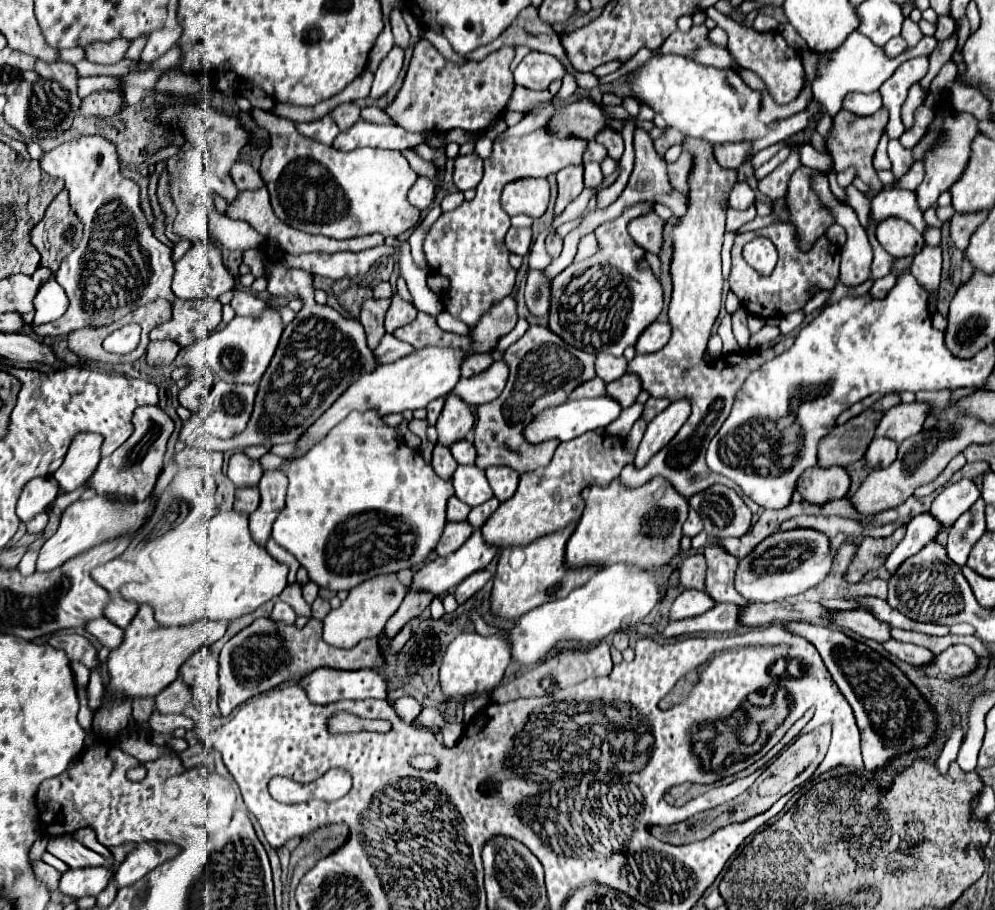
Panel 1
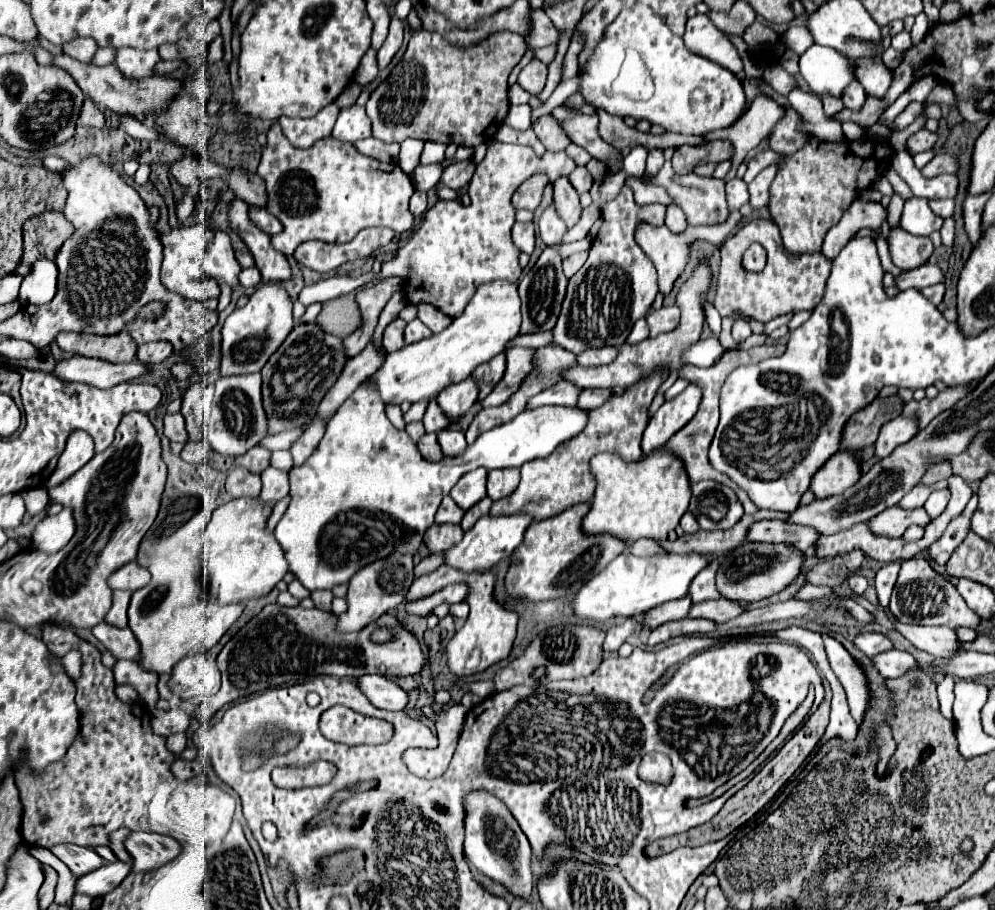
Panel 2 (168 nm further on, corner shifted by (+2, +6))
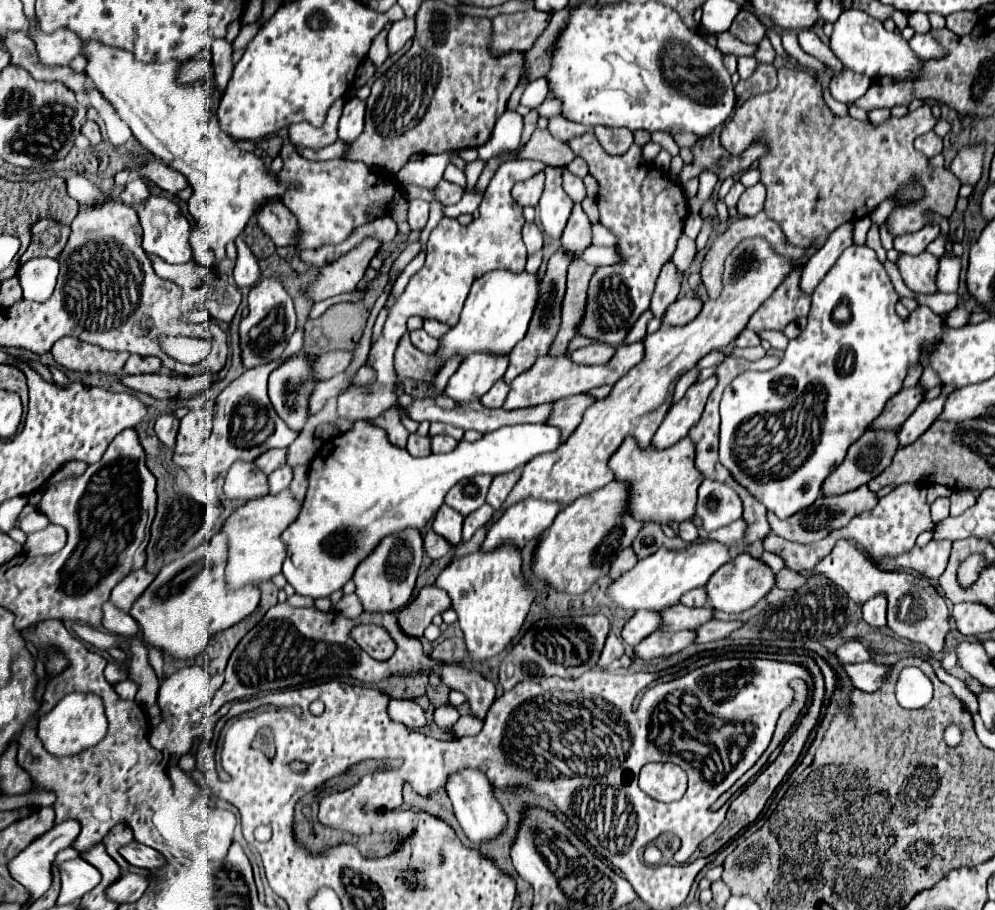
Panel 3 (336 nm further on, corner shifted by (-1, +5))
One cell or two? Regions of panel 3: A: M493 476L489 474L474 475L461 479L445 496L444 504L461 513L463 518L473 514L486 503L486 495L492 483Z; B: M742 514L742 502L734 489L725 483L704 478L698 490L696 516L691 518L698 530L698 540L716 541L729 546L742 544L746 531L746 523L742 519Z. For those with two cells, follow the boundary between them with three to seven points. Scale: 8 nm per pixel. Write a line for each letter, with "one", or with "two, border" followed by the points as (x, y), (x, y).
A: one
B: two, border (696, 517), (701, 520), (701, 525), (707, 531), (715, 530), (741, 518)

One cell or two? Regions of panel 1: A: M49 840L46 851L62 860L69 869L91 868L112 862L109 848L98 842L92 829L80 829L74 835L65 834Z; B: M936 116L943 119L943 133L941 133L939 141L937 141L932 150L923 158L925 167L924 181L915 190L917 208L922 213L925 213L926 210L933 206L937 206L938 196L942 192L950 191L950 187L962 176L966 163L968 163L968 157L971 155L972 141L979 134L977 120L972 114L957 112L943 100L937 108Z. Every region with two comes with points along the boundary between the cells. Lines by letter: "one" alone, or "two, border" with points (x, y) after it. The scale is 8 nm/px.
A: two, border (73, 835), (77, 841), (99, 853), (108, 862)
B: one

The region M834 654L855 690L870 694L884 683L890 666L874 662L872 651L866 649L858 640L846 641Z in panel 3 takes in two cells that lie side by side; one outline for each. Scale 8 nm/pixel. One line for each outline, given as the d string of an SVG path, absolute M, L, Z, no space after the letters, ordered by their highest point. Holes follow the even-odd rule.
M849 640L843 643L835 652L839 665L859 664L872 661L872 651L866 649L858 640Z
M867 661L859 664L842 665L843 671L851 679L851 685L855 690L873 693L885 681L885 676L890 666L878 665L878 663Z

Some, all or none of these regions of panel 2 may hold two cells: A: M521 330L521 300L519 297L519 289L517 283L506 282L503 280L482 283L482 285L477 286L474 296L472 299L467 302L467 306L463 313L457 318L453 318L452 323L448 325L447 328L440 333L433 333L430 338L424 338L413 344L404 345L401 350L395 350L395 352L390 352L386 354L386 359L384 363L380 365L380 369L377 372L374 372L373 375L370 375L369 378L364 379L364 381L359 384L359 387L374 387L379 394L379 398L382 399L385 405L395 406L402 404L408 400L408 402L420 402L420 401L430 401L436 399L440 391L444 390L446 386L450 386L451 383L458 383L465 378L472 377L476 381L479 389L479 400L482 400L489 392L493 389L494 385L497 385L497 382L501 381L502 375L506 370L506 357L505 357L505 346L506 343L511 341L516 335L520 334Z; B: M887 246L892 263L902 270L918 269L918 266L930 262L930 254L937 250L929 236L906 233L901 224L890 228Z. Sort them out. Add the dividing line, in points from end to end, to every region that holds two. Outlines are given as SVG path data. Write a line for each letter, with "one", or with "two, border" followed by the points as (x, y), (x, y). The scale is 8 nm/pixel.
A: two, border (504, 353), (497, 353), (489, 360), (479, 364), (470, 373), (471, 376)
B: one

